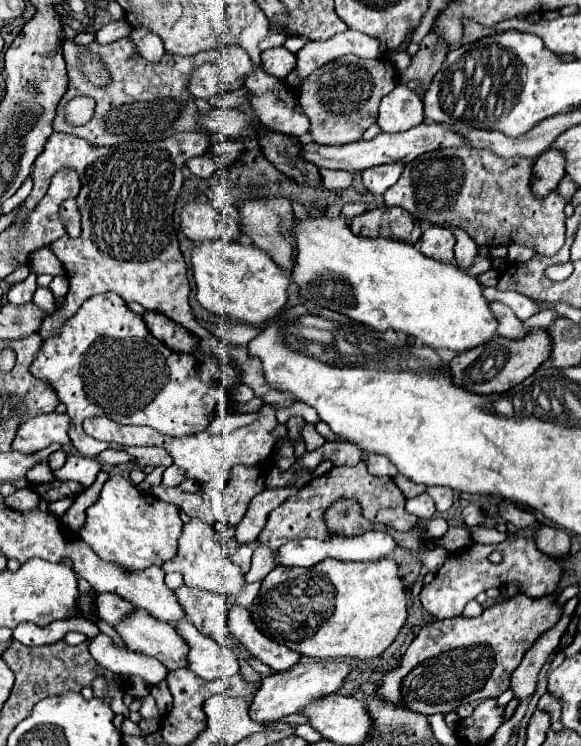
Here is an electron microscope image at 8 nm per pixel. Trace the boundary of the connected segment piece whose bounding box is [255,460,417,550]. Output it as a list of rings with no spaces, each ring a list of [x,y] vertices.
[[[361,460],[355,466],[335,466],[327,474],[313,478],[309,484],[299,488],[299,492],[295,496],[285,500],[279,508],[275,508],[269,514],[269,520],[267,520],[265,528],[261,530],[255,544],[265,544],[271,550],[277,550],[285,542],[291,542],[291,540],[303,540],[303,538],[325,540],[325,538],[329,538],[329,530],[323,522],[323,512],[327,510],[327,504],[331,504],[339,498],[355,498],[361,504],[363,516],[367,520],[381,522],[395,530],[409,530],[417,522],[417,518],[405,510],[405,494],[397,488],[393,478],[371,476],[367,472],[365,460]]]

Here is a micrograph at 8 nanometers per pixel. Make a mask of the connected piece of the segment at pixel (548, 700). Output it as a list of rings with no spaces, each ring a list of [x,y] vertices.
[[[549,692],[541,696],[539,704],[537,704],[537,710],[543,710],[547,714],[551,714],[551,728],[553,730],[561,730],[561,704],[557,702],[557,698],[553,698]]]

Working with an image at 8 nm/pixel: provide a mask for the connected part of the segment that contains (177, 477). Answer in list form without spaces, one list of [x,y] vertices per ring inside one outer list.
[[[169,466],[165,472],[163,472],[163,484],[165,486],[177,486],[185,480],[185,476],[181,474],[181,470],[177,470],[175,466]]]

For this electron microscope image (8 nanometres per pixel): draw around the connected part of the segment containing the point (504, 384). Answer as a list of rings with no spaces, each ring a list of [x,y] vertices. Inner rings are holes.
[[[543,328],[529,330],[529,338],[521,342],[509,342],[507,338],[495,336],[487,344],[481,344],[465,354],[459,354],[451,360],[449,372],[455,386],[475,392],[475,394],[501,394],[509,388],[523,382],[529,374],[533,374],[549,356],[549,334]]]

